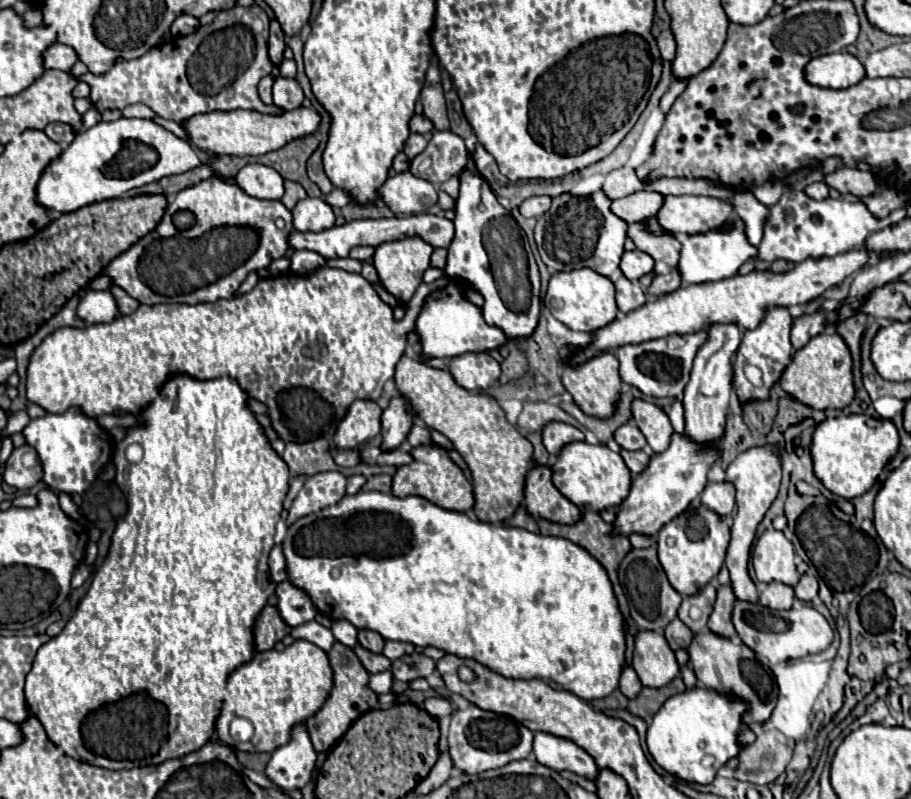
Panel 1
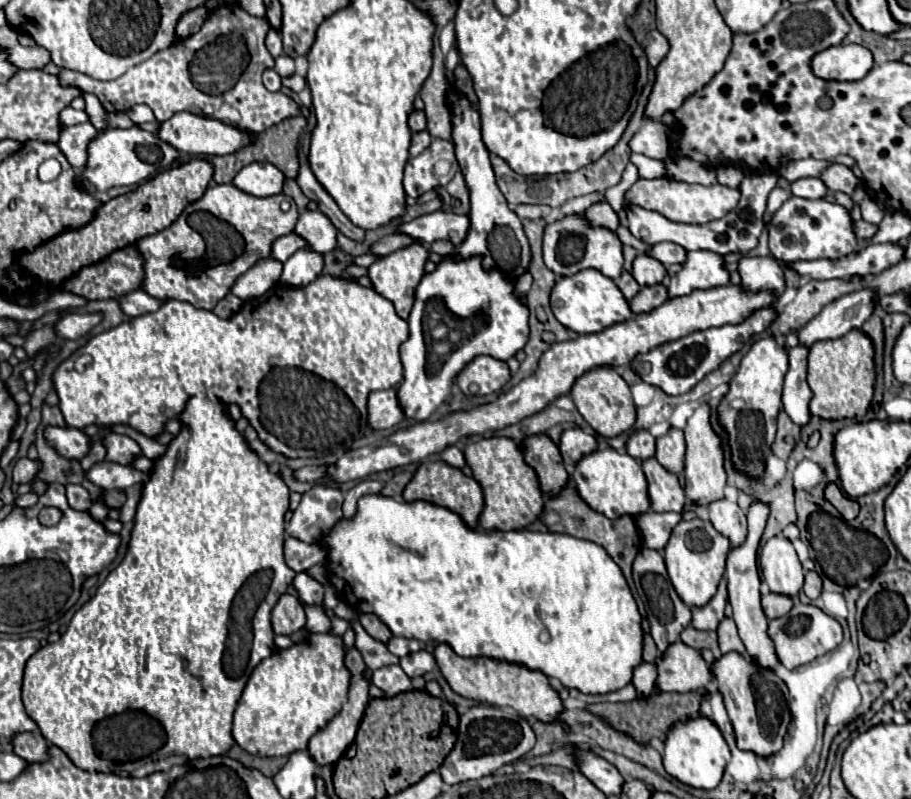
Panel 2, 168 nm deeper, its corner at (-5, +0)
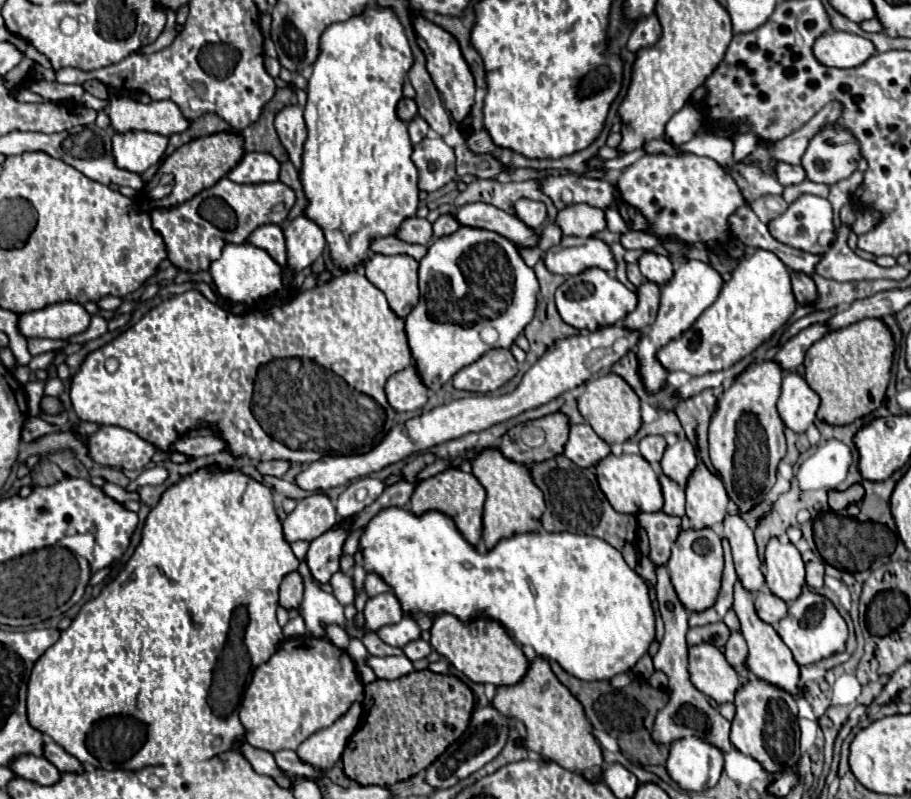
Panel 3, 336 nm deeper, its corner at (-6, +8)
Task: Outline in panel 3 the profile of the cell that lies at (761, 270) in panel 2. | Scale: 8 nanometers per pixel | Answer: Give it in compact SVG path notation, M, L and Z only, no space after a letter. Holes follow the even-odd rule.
M734 239L730 243L734 245L728 249L728 255L738 261L732 271L732 279L724 283L720 299L716 299L716 303L712 303L712 307L708 307L708 311L704 311L688 331L684 331L678 339L672 339L656 353L656 359L666 371L684 371L698 377L710 371L728 369L770 339L774 331L780 329L796 311L798 303L790 287L788 267L770 251L756 249L754 255L746 257L740 241ZM716 343L722 345L722 355L714 359L710 355L710 347Z

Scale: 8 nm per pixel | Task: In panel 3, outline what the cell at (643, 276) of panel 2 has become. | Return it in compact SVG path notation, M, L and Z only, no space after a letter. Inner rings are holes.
M644 251L642 257L638 259L638 265L640 265L642 275L652 283L664 285L664 283L668 283L668 279L672 279L674 265L664 255L658 255L654 251Z

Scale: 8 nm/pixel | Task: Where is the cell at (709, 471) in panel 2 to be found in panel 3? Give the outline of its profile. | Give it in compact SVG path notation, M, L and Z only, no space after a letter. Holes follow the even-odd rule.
M698 461L686 485L686 515L694 527L718 527L726 515L728 493L724 481Z

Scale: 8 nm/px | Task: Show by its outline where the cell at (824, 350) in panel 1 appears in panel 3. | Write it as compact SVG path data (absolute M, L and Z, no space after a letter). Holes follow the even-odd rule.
M862 319L848 327L834 329L816 341L804 359L808 385L820 395L818 419L830 425L848 425L872 413L886 395L890 381L894 341L882 319Z

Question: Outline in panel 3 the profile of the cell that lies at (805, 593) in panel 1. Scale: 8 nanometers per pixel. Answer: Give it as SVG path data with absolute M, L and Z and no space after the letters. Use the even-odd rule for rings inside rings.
M806 557L806 583L808 583L808 587L820 589L824 585L822 579L824 579L824 563L818 557L814 557L814 559Z

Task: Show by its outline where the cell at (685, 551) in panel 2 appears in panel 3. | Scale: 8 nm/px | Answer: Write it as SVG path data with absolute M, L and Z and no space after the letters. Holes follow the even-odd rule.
M710 527L702 529L686 529L680 531L678 539L674 541L672 555L668 561L668 571L672 585L682 601L682 605L688 611L704 611L712 607L716 601L718 589L720 589L720 577L722 577L722 567L724 567L724 557L722 557L722 541L718 533Z

